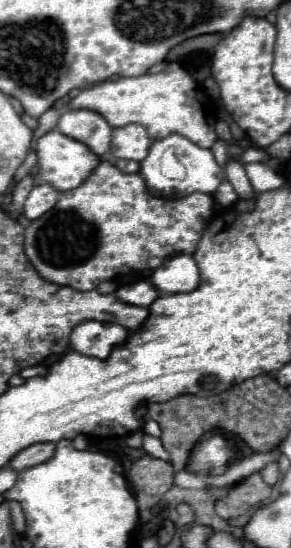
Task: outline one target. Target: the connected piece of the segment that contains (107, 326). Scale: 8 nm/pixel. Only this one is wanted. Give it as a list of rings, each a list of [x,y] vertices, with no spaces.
[[[84,321],[76,325],[70,333],[72,349],[88,355],[106,359],[114,345],[120,345],[126,341],[128,331],[118,323],[102,323],[102,321]]]

